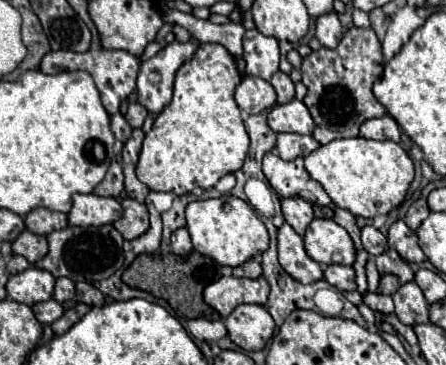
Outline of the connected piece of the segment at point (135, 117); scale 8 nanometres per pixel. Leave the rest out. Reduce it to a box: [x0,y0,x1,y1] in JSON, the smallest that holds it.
[125,103,147,129]

